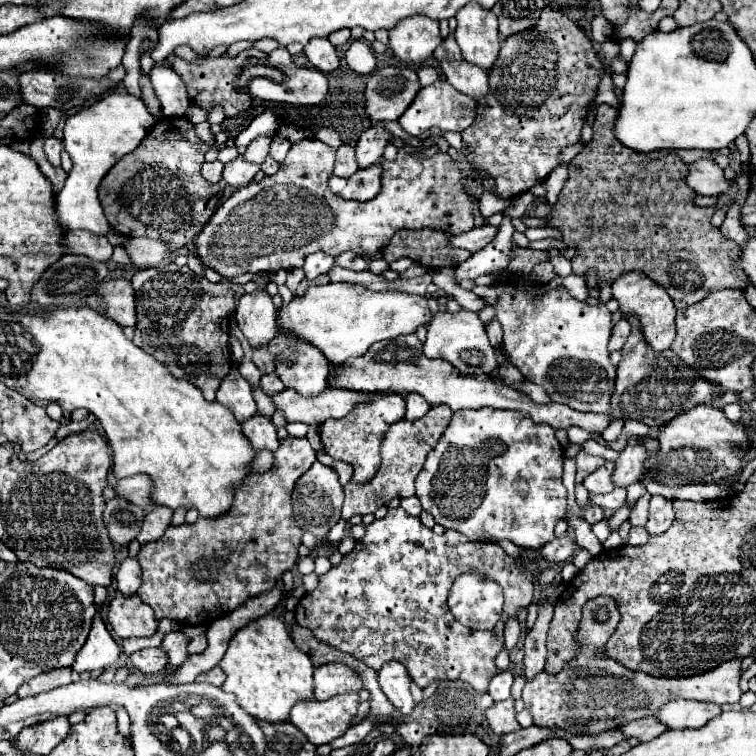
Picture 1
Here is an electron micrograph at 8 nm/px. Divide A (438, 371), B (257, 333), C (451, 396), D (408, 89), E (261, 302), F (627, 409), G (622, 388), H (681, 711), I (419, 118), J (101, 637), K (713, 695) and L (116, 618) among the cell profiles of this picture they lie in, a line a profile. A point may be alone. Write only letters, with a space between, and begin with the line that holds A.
A C
B E
D
F G
H
I
J
K
L

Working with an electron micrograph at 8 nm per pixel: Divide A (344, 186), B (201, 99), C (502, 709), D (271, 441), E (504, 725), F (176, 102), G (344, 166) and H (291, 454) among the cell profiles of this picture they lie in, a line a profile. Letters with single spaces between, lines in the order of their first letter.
A
B
C E
D
F
G
H

